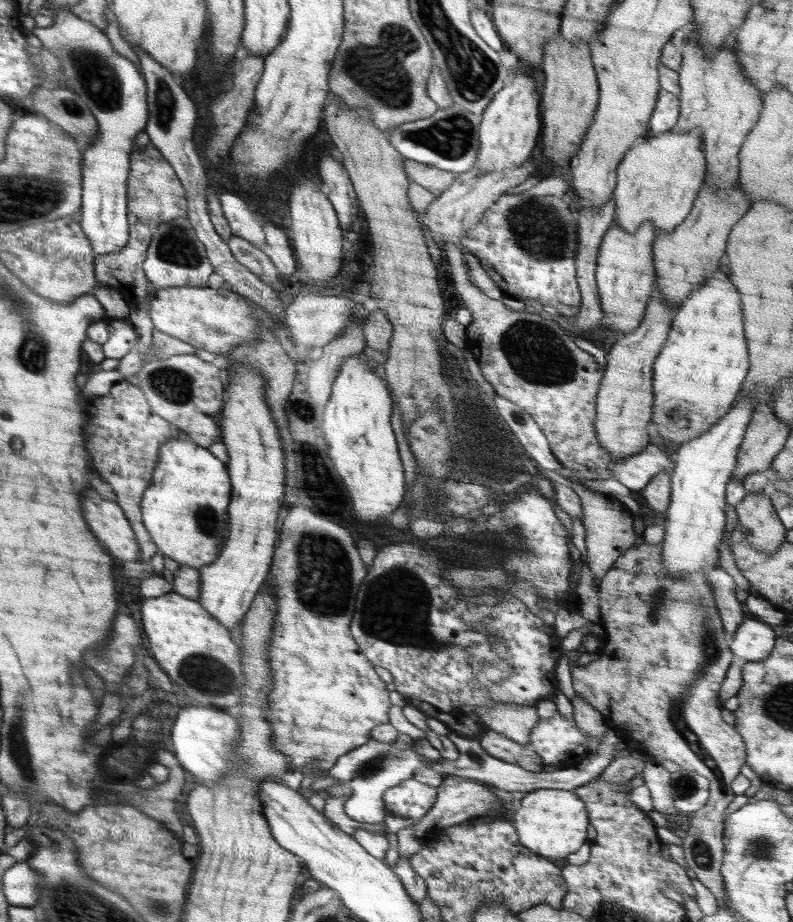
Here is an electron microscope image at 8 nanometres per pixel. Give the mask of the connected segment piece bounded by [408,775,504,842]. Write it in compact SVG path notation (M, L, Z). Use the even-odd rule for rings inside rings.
M446 776L437 788L438 795L433 808L413 826L408 829L414 830L414 835L423 842L423 838L431 833L438 833L450 826L460 825L462 822L473 820L475 817L495 814L502 808L503 800L500 800L491 790L489 783L476 779Z

